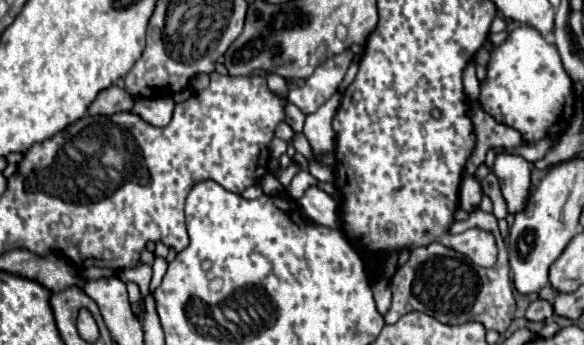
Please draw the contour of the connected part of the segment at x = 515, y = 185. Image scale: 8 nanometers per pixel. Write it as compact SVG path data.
M514 155L496 157L494 175L500 181L500 189L506 199L510 215L516 215L526 209L528 191L530 191L530 173L532 173L532 165L522 157L514 157Z

